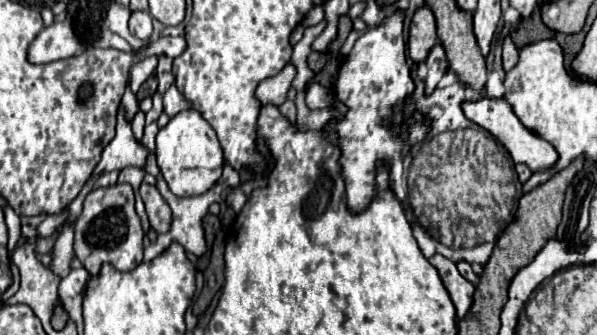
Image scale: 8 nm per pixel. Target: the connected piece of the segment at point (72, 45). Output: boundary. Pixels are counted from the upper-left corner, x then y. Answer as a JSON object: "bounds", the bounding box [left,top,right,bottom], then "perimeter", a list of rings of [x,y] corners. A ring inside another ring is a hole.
{"bounds":[28,18,82,64],"perimeter":[[[68,18],[44,28],[32,42],[28,58],[32,64],[48,64],[62,58],[72,58],[80,50],[80,46],[82,42],[74,30],[72,20]]]}

